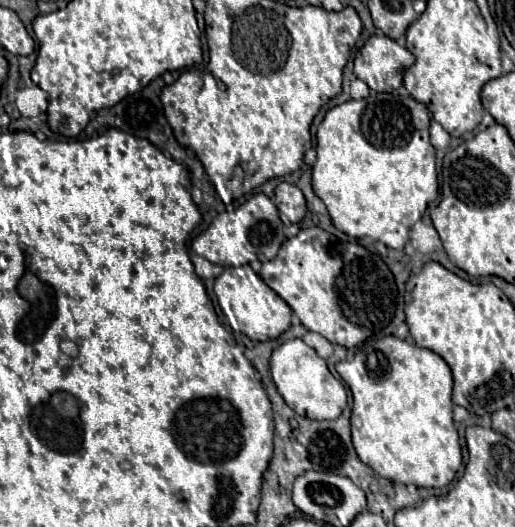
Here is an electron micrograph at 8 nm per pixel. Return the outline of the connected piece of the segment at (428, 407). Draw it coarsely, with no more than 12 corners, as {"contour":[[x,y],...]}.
{"contour":[[370,338],[336,372],[354,448],[392,482],[444,488],[462,464],[452,372]]}

